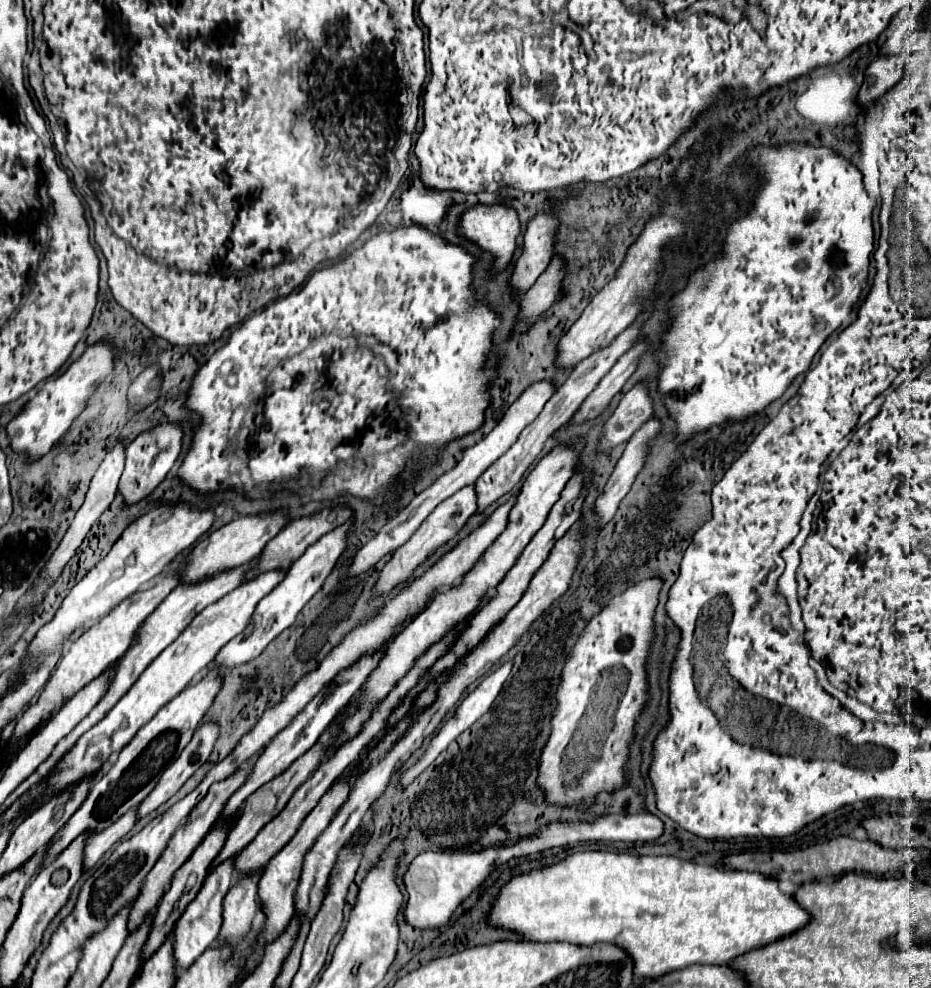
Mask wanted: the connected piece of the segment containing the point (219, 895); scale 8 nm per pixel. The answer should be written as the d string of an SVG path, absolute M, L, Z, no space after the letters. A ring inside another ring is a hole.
M228 859L222 865L218 865L206 877L206 881L204 881L202 889L198 891L196 899L186 907L184 915L174 925L172 935L174 935L174 965L176 965L176 971L188 969L216 941L220 925L222 925L222 901L224 901L224 895L228 893L230 885L232 885L232 879L234 879L232 859Z

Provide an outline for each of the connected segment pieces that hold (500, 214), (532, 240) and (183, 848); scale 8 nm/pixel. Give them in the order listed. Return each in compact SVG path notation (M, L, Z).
M476 205L468 209L462 217L460 231L476 241L482 249L496 255L494 267L502 271L516 249L516 237L520 233L520 223L516 211L504 205Z
M536 215L524 235L524 253L516 263L512 283L518 291L528 291L552 259L552 243L558 221L552 215Z
M238 771L238 773L232 775L230 779L220 781L220 783L214 783L214 785L208 789L206 797L192 809L192 815L188 815L184 827L180 827L180 831L176 831L176 835L170 839L164 855L156 861L156 865L154 865L152 871L148 873L148 877L146 877L146 881L144 881L144 885L142 885L142 891L140 891L140 895L138 895L138 899L136 899L136 903L134 903L132 909L130 909L130 915L128 915L128 933L130 933L132 929L140 927L140 919L144 919L144 915L148 915L148 911L154 911L154 909L156 909L156 905L160 903L162 895L164 895L166 889L170 887L170 881L172 881L174 873L188 861L188 857L192 855L192 851L200 845L200 841L204 839L204 835L210 831L210 827L212 827L214 821L218 819L224 803L226 803L228 797L244 783L246 775L248 775L248 771Z

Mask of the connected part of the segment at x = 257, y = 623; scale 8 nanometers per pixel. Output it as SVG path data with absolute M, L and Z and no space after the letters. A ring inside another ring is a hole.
M350 521L336 527L334 531L326 533L324 537L320 537L314 545L310 545L306 549L306 553L296 559L290 567L290 571L286 573L284 577L284 583L280 583L280 587L274 587L258 605L256 605L256 611L246 627L244 633L240 633L236 639L228 641L222 649L220 649L220 655L216 655L212 667L218 669L218 671L230 671L234 669L236 665L242 665L242 663L248 663L252 659L256 659L264 649L266 645L276 639L284 629L288 629L294 621L296 621L296 615L302 611L302 607L312 599L312 595L322 587L324 579L328 577L328 573L332 571L332 567L336 565L336 559L340 557L340 553L344 551L346 547L346 531L350 527Z

